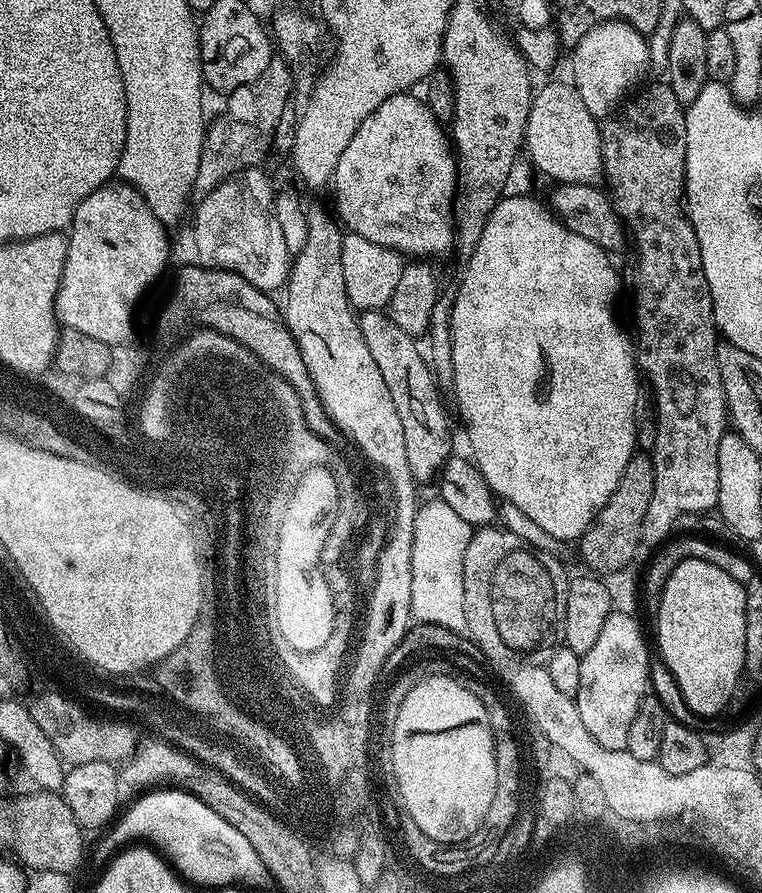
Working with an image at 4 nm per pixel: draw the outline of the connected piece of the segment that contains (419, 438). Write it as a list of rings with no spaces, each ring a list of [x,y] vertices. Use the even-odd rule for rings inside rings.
[[[387,311],[359,313],[362,338],[366,338],[366,346],[382,379],[386,382],[386,390],[390,390],[390,398],[394,398],[394,406],[398,410],[398,418],[402,418],[402,434],[406,441],[406,457],[410,464],[410,474],[417,482],[437,479],[449,456],[453,455],[452,428],[448,425],[448,416],[444,413],[444,404],[440,401],[442,389],[436,383],[435,375],[429,367],[429,361],[417,341],[398,322],[392,320]]]

